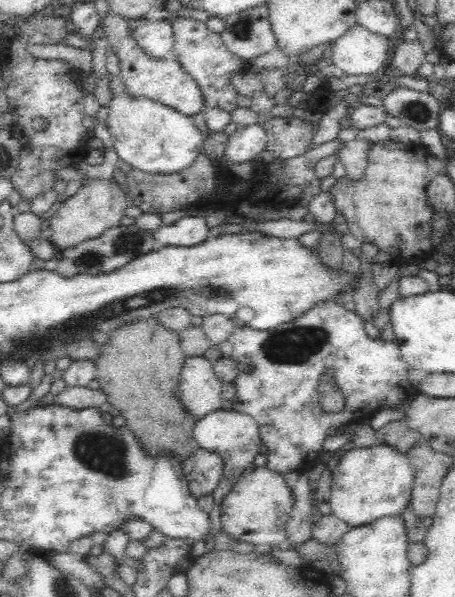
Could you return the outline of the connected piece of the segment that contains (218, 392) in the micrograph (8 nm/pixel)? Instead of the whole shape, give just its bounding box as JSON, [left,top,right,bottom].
[178,356,222,420]

